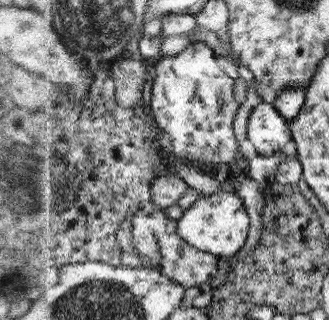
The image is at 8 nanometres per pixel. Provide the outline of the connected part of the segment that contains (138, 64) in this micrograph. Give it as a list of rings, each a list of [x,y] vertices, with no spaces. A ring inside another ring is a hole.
[[[124,57],[119,62],[110,64],[110,72],[116,80],[117,100],[125,108],[139,110],[143,106],[144,90],[148,79],[155,76],[153,71],[156,60],[134,60]]]

